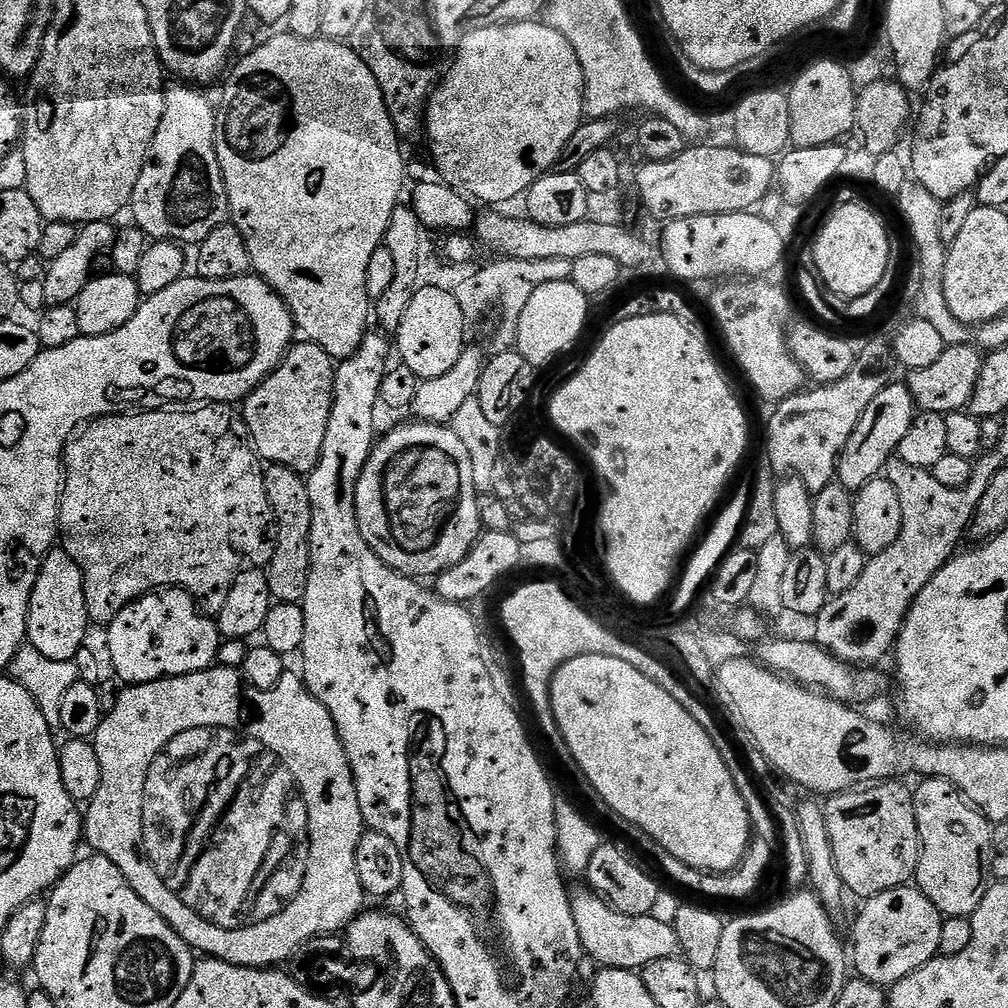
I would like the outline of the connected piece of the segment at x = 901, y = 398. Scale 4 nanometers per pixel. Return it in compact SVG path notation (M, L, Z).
M891 382L866 406L866 414L858 418L858 426L854 426L854 434L850 434L850 442L840 455L836 467L836 480L841 486L855 494L865 488L872 480L883 473L889 460L897 455L902 438L906 438L906 430L910 430L912 419L918 415L916 404L907 383Z

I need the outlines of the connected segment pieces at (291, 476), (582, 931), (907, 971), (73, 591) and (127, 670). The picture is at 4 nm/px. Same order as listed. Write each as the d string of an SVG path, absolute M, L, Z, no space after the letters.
M274 464L265 471L264 485L276 519L276 549L266 569L270 594L273 601L278 604L300 604L306 594L306 586L310 578L312 507L308 482L301 473L281 464Z
M587 886L571 893L572 913L578 926L581 949L600 968L643 970L647 964L676 956L680 943L670 924L658 922L652 915L627 916L612 907Z
M905 886L886 890L877 896L867 897L863 904L864 909L857 914L856 925L852 928L852 948L850 944L850 956L855 971L856 968L860 971L857 972L859 979L891 986L914 974L914 970L926 966L926 962L936 959L945 917L919 888Z
M53 547L42 562L38 582L30 598L27 643L38 650L38 654L51 660L76 660L88 636L88 628L90 621L82 570L78 562L64 552L63 547Z
M165 588L141 596L132 604L127 604L107 625L108 656L112 659L112 668L125 685L145 684L155 680L165 680L167 676L185 676L195 672L204 672L217 663L222 637L217 621L204 615L197 601L182 588Z

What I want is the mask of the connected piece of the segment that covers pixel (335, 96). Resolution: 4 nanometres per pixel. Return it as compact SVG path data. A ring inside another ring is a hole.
M283 34L272 36L265 44L260 44L249 56L244 56L227 73L224 97L218 100L216 113L216 153L220 169L224 175L224 185L228 195L230 223L239 230L248 247L248 259L255 275L264 280L284 299L284 305L292 311L295 327L305 341L322 346L333 361L349 360L362 346L364 337L370 331L370 297L366 290L366 269L370 267L370 257L384 243L390 218L394 210L401 207L400 195L404 192L404 152L400 149L402 137L396 133L394 122L386 110L384 95L380 89L382 80L366 62L355 47L347 43L317 38L307 40L302 36Z

